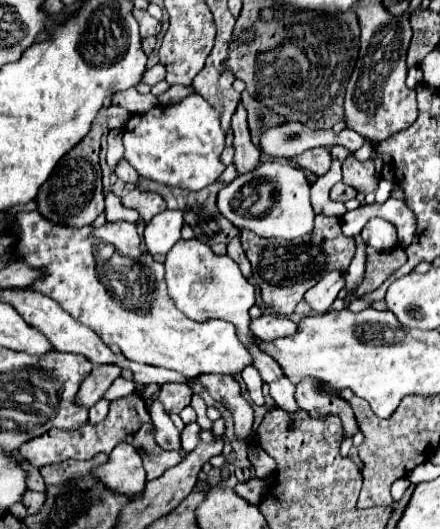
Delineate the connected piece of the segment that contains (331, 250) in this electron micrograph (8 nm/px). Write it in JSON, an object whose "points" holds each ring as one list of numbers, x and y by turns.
{"points":[[316,217,314,231,308,245,292,245,284,239,264,239,252,231,242,231,242,247,252,263,252,279,260,287,264,305,278,315,292,315,296,305,304,299,304,293,316,285,316,281,328,271,346,273,354,257,356,243,352,237,342,235,338,217]]}

